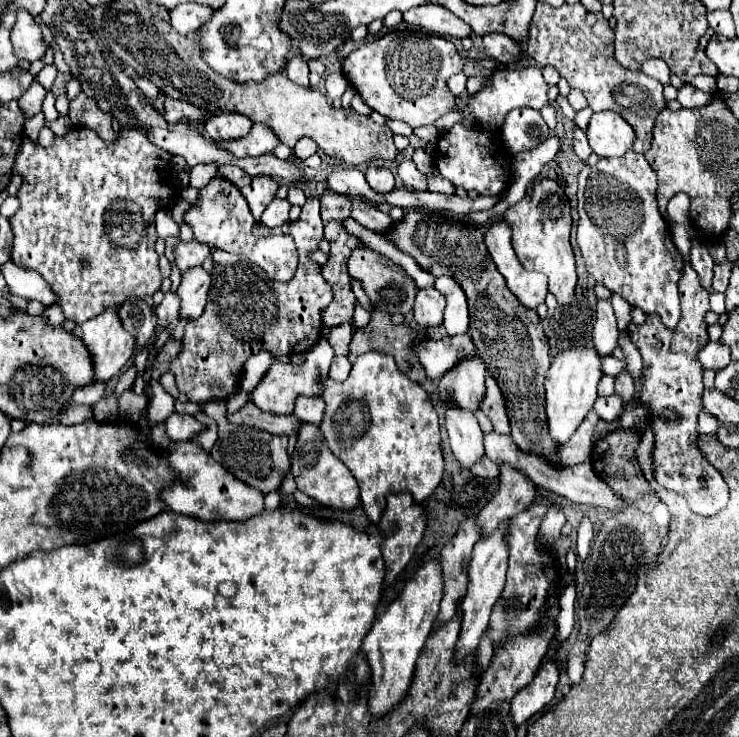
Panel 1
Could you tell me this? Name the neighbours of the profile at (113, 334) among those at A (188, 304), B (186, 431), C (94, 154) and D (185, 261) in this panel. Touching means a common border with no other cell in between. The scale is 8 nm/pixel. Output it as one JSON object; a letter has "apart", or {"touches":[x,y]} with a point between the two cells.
{"A":"apart","B":"apart","C":{"touches":[99,313]},"D":"apart"}

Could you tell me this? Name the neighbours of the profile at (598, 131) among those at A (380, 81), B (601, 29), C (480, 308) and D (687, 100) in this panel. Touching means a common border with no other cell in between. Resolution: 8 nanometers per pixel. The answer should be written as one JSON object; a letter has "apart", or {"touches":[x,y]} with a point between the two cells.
{"A":"apart","B":{"touches":[624,119]},"C":"apart","D":"apart"}

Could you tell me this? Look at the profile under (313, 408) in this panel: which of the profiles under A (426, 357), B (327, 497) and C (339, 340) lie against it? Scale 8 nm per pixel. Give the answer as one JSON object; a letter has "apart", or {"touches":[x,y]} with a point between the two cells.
{"A":"apart","B":{"touches":[311,424]},"C":"apart"}

